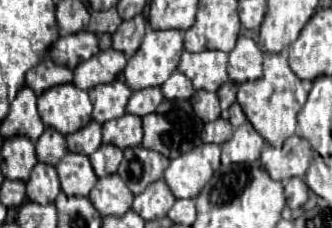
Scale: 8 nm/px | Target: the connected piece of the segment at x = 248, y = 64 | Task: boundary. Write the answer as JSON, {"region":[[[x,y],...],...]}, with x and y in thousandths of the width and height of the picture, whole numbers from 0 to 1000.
{"region":[[[720,162],[708,215],[690,232],[690,276],[684,276],[684,320],[690,346],[708,364],[738,364],[738,355],[768,355],[792,329],[786,303],[792,250],[786,215],[756,162]]]}

